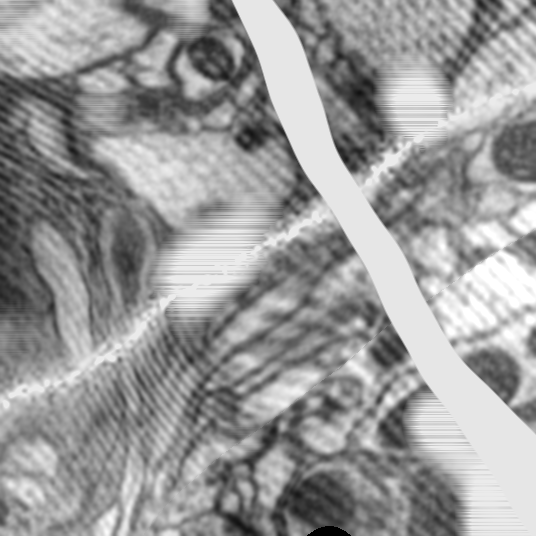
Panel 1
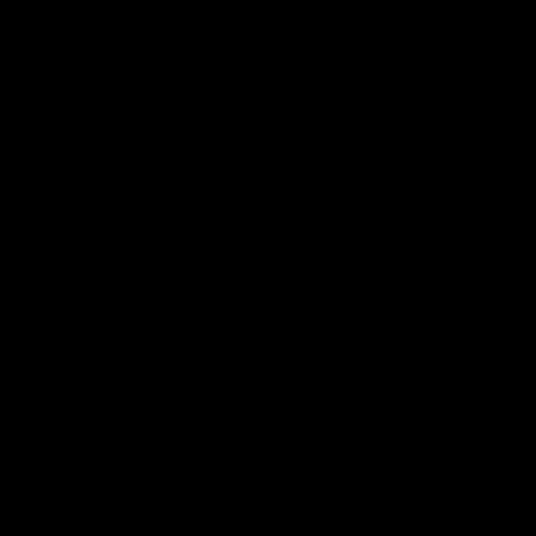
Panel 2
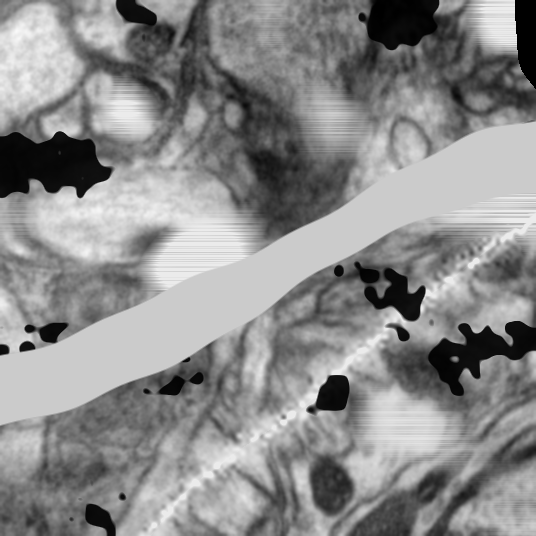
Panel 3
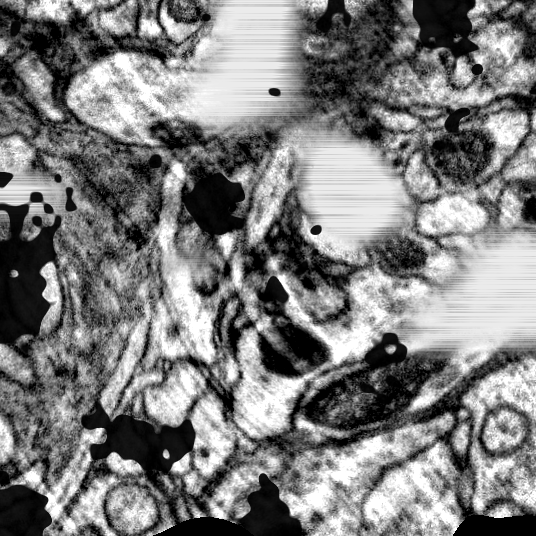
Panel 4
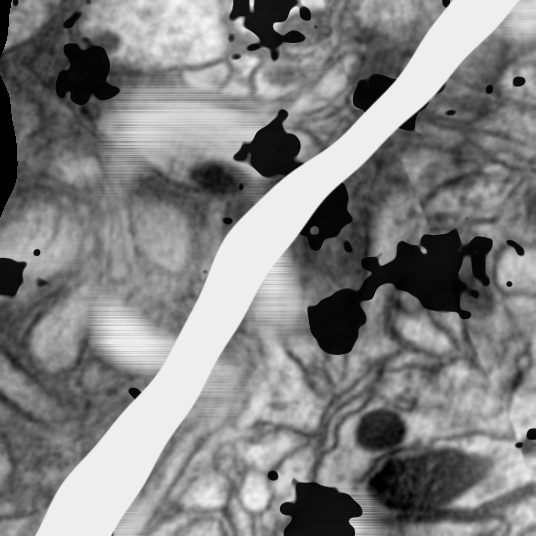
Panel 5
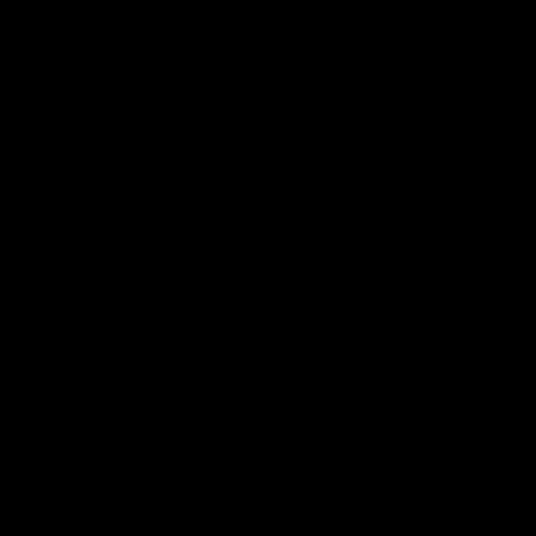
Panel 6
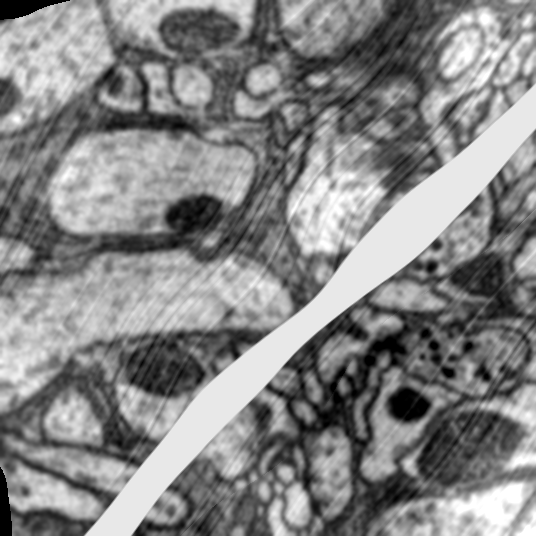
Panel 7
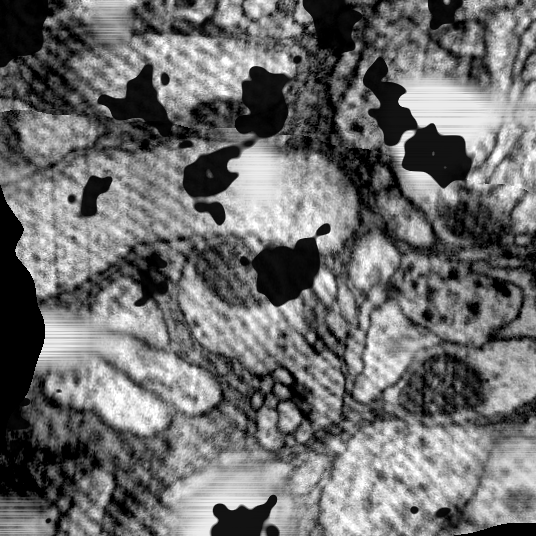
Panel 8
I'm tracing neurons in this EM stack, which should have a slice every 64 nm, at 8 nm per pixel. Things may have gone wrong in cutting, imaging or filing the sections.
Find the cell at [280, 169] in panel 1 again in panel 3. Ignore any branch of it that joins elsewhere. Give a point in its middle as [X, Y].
[98, 216]

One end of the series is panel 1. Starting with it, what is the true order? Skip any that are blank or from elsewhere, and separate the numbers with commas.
1, 3, 4, 5, 7, 8

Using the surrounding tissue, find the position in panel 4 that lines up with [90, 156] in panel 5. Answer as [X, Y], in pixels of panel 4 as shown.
[13, 132]

